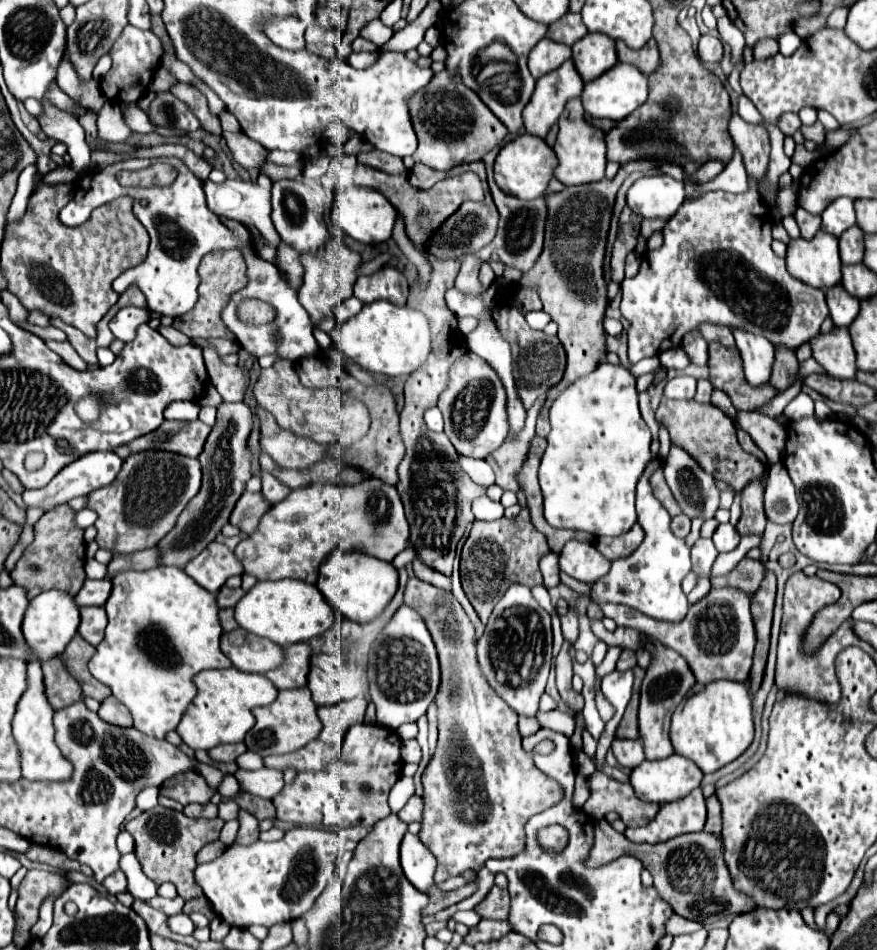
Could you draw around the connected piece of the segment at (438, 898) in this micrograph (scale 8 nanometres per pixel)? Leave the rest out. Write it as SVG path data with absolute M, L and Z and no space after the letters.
M475 881L463 885L463 887L455 889L455 891L447 891L447 893L439 891L435 887L435 889L431 889L431 893L427 893L429 895L429 905L423 909L423 915L435 915L441 909L447 909L447 907L451 907L451 905L455 905L455 903L471 897L475 891L477 891L477 883Z

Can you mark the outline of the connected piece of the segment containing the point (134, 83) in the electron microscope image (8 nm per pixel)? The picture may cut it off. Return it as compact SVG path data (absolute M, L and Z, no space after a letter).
M127 25L123 29L121 37L115 41L115 45L111 49L113 67L101 81L103 95L107 99L113 99L113 101L137 101L145 93L149 81L153 79L153 75L155 75L155 71L159 67L161 53L163 53L161 39L151 29L145 31L145 29Z

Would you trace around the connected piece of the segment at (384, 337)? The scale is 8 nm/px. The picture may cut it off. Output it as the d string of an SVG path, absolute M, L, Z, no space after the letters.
M373 301L363 305L363 309L343 323L339 331L340 341L336 348L345 358L369 373L381 373L387 377L411 375L427 361L431 353L431 331L427 317L415 309L409 309L407 305L399 307L387 301Z

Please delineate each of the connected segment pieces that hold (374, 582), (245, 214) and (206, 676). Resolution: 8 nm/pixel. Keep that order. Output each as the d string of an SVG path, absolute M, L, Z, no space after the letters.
M337 549L327 557L327 563L321 565L315 585L321 589L327 603L339 609L349 621L371 623L385 611L385 607L397 593L399 577L397 569L387 561L369 557L365 553L343 553Z
M259 175L257 181L243 181L243 179L227 179L223 183L213 183L213 181L205 181L205 197L207 197L207 207L217 213L219 217L227 217L227 219L235 219L243 225L255 225L261 235L265 237L267 245L277 249L281 243L279 233L275 233L275 227L271 225L271 181L265 175Z
M235 667L201 671L195 675L195 685L197 685L197 697L183 715L177 733L181 735L183 743L187 743L191 749L205 749L205 751L221 743L243 741L247 731L255 725L251 709L273 703L279 693L277 687L271 685L271 681L265 675L243 673Z

